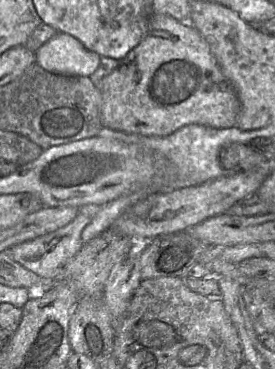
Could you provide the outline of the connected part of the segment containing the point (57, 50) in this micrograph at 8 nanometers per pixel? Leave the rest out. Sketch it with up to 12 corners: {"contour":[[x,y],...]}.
{"contour":[[57,33],[35,64],[65,76],[90,77],[101,56],[77,38]]}

